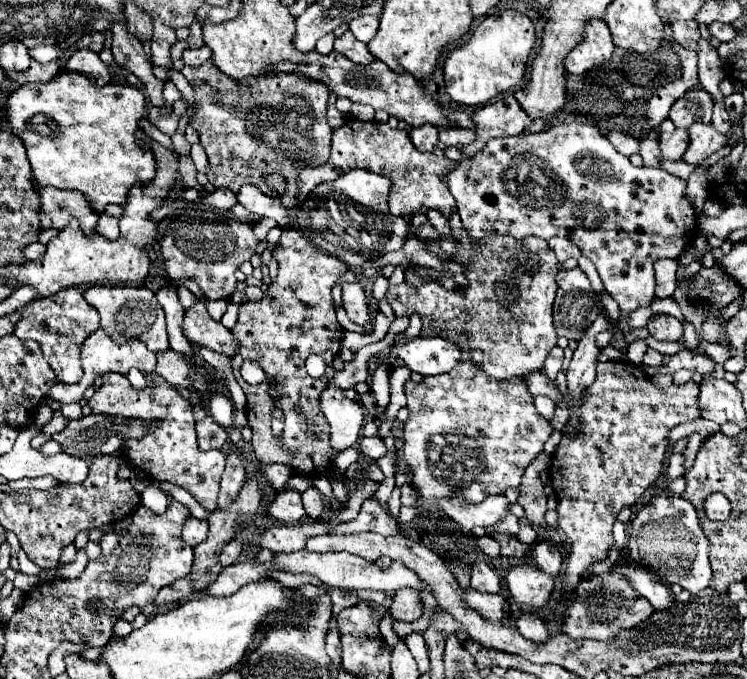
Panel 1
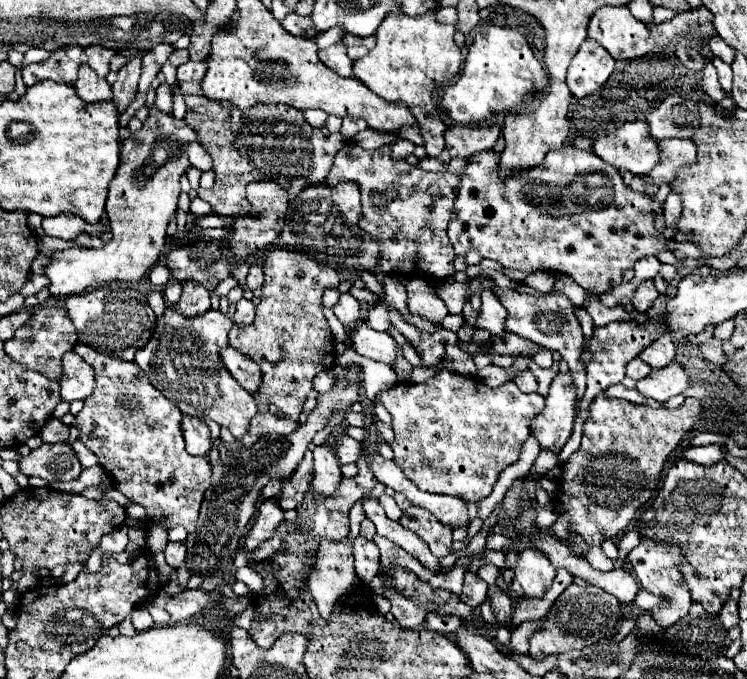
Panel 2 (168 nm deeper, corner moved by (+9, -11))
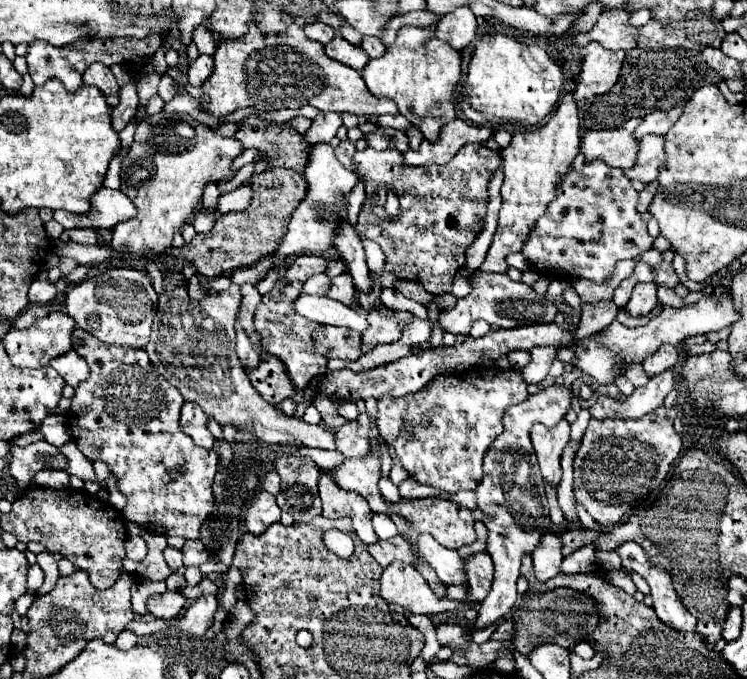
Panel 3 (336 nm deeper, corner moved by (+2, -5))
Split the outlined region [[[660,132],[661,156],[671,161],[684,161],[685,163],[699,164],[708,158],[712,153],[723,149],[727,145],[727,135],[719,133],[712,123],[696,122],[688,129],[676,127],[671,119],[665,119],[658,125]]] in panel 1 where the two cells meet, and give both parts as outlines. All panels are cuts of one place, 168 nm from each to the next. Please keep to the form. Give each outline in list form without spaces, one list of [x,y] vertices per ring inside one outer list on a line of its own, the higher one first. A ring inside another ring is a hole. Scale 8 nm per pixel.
[[[665,119],[658,125],[660,132],[661,156],[671,161],[681,161],[689,149],[688,129],[676,127],[671,119]]]
[[[693,123],[688,128],[688,132],[689,149],[682,159],[685,163],[702,163],[712,153],[727,145],[727,135],[719,133],[712,123]]]

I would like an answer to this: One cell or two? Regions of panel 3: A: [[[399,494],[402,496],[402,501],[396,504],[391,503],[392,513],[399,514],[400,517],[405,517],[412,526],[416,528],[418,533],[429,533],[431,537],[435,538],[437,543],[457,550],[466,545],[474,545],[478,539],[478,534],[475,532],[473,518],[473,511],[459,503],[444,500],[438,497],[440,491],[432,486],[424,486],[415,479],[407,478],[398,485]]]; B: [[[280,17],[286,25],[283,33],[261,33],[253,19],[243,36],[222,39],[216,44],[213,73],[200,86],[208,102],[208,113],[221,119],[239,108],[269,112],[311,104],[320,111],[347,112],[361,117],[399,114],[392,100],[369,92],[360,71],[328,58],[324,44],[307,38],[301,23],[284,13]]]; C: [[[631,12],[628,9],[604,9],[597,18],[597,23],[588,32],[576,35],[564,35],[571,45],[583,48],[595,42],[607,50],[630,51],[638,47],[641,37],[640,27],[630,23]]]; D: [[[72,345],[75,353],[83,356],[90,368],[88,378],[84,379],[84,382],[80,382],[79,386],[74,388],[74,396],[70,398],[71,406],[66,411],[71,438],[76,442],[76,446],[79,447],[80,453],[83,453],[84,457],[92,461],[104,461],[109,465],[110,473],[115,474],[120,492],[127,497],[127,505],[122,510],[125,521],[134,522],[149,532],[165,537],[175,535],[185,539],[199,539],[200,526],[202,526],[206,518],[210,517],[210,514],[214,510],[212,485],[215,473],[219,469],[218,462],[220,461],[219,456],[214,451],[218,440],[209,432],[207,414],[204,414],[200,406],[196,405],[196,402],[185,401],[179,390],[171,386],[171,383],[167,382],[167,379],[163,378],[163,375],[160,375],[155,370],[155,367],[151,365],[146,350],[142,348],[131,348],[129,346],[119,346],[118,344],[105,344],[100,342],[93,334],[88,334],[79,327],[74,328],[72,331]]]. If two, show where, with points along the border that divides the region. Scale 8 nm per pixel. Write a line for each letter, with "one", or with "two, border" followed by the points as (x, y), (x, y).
A: two, border (437, 497), (425, 496), (414, 499), (402, 499)
B: one
C: one
D: two, border (186, 401), (179, 412), (179, 427), (195, 443), (202, 447), (213, 449)

